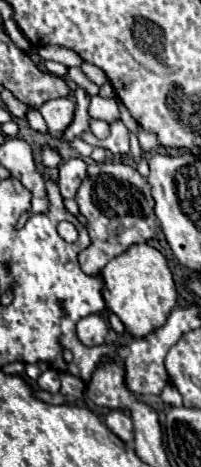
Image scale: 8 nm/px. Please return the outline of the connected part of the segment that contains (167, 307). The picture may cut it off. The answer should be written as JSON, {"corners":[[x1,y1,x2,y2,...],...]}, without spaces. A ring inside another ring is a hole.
{"corners":[[136,243,122,255,116,255,100,271,100,277,104,283,102,297,106,307,122,319,132,337,144,337,156,327,162,327,170,311,176,307,176,287,166,257,148,243]]}

